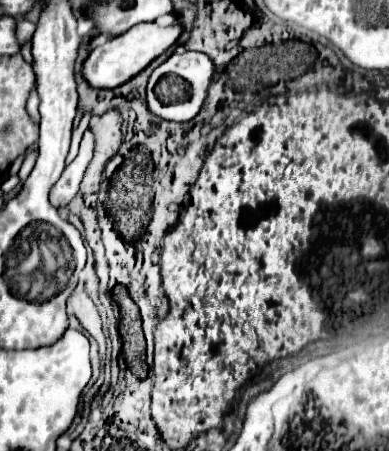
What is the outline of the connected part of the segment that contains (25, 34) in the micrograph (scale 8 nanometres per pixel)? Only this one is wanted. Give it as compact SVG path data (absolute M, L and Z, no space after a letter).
M20 20L18 22L18 40L20 40L20 44L24 44L26 40L30 40L32 34L34 34L34 22Z

